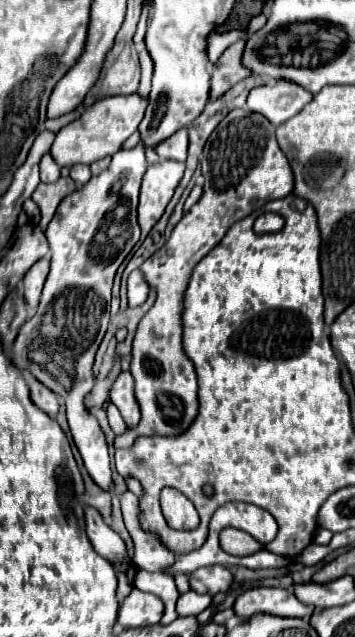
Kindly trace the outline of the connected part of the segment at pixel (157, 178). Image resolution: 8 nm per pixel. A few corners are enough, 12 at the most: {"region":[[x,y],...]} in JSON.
{"region":[[185,163],[147,169],[137,207],[141,239],[163,215]]}

